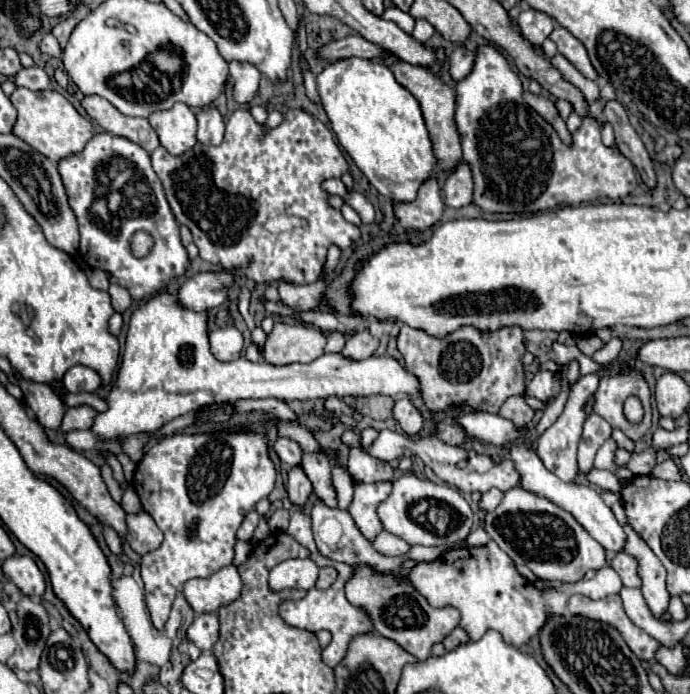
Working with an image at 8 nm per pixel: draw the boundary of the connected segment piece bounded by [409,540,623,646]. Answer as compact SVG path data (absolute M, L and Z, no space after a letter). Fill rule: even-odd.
M493 540L481 548L455 548L431 562L419 562L409 573L409 581L433 608L457 608L461 612L459 626L467 630L471 640L481 638L493 628L511 646L523 646L529 638L537 636L549 614L563 614L569 596L589 592L589 596L605 598L623 588L619 574L611 566L603 566L601 574L595 574L591 580L579 580L569 586L563 584L561 588L541 592L517 572L513 560Z

